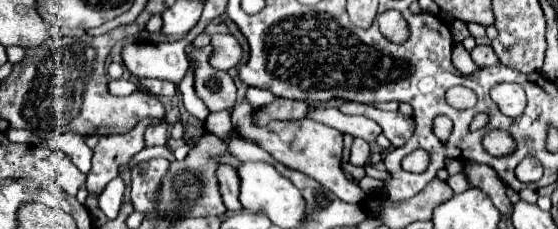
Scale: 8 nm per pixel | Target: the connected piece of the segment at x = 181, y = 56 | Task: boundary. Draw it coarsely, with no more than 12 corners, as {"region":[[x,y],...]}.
{"region":[[179,41],[127,43],[121,53],[129,73],[179,85],[189,69]]}

